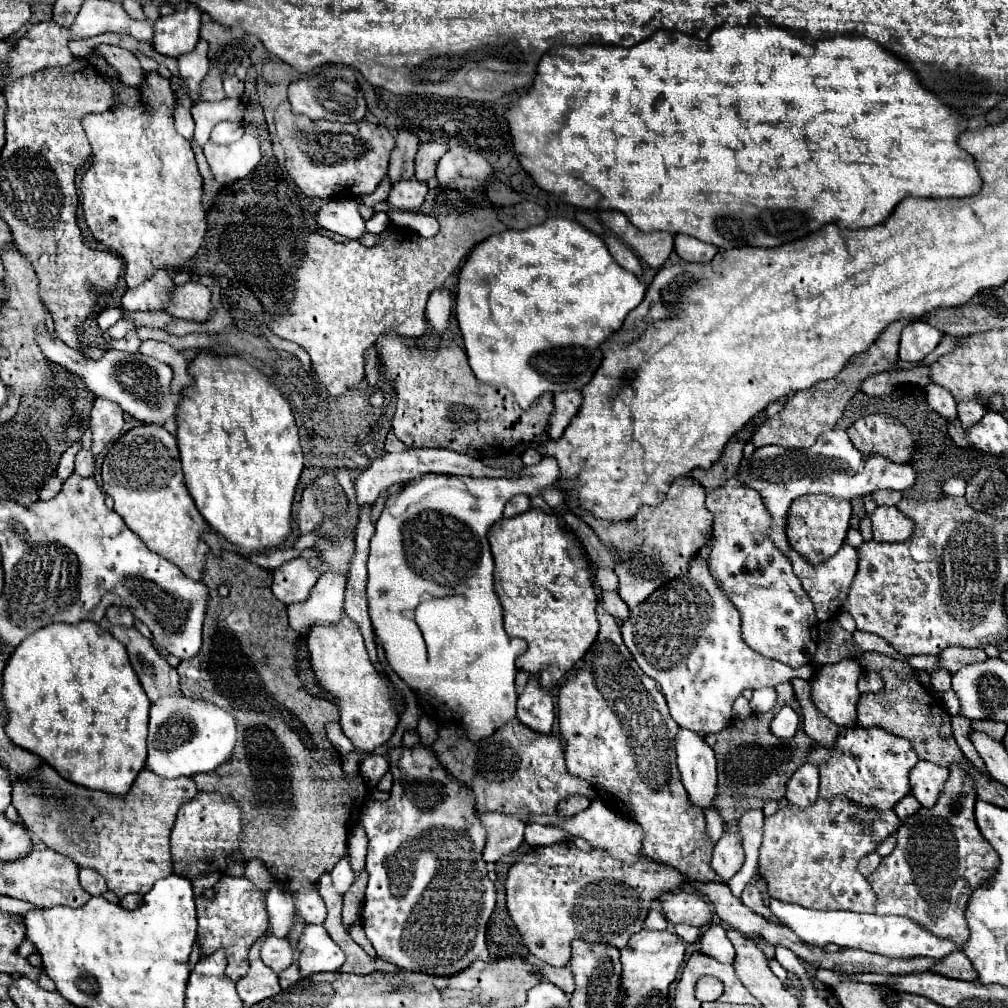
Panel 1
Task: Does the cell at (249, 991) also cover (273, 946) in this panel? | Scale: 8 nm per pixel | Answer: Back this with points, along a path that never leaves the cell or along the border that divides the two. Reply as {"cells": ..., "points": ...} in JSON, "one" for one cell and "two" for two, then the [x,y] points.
{"cells":"two","points":[[273,934],[268,936],[263,942],[260,957],[264,965],[267,965],[278,974]]}

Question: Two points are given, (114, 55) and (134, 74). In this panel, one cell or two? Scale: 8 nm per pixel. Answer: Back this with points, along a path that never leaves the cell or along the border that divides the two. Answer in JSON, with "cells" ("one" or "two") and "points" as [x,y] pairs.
{"cells":"one","points":[[123,66]]}

